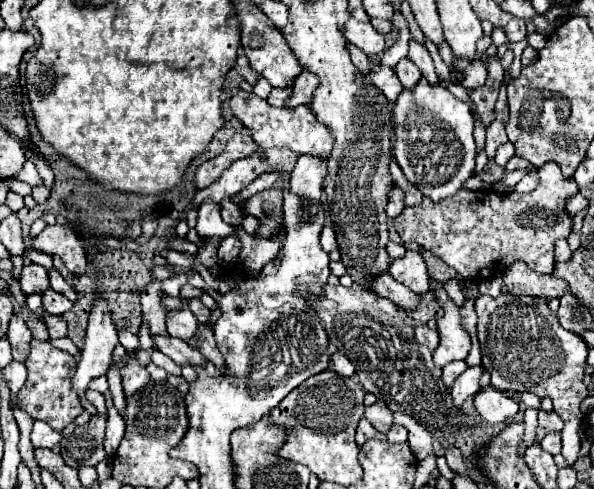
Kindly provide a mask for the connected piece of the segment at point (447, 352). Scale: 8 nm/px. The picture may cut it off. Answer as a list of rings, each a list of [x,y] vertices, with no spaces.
[[[436,284],[436,298],[438,304],[444,308],[444,318],[438,320],[438,334],[440,334],[440,344],[434,350],[434,364],[436,366],[446,366],[448,362],[454,360],[464,360],[470,350],[470,336],[462,330],[460,326],[460,308],[446,296],[444,284]]]

